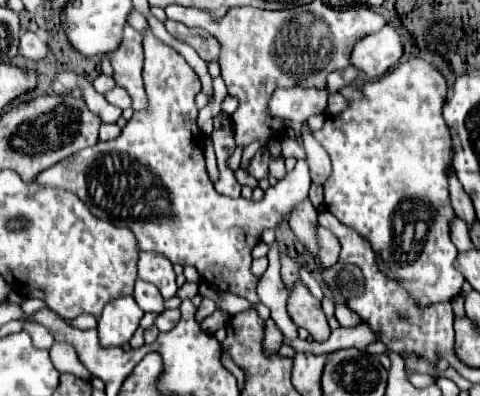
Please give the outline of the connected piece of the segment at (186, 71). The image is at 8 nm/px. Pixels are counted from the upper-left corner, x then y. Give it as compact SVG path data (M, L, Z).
M149 30L143 32L143 50L145 50L145 64L143 64L143 82L147 90L147 108L133 112L131 120L123 128L121 136L109 142L97 142L91 148L85 148L69 160L63 160L49 170L41 172L37 180L41 186L53 186L73 192L79 200L85 202L89 212L101 220L107 220L115 226L129 228L135 238L139 250L161 252L173 264L181 266L195 266L201 278L208 284L233 292L251 304L259 304L257 296L257 282L259 276L251 272L251 250L261 240L263 230L277 228L281 222L289 218L289 214L307 198L311 178L305 160L299 160L293 172L289 172L283 180L275 186L269 186L261 202L245 200L245 198L227 198L221 196L205 170L203 158L203 140L205 136L197 128L197 106L195 96L201 90L199 76L193 68L185 62L185 58L173 50L171 46L157 40Z

